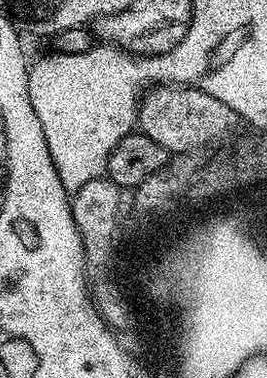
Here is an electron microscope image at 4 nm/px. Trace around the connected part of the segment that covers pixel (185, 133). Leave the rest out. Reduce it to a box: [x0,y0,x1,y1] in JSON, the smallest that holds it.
[139,86,239,155]

